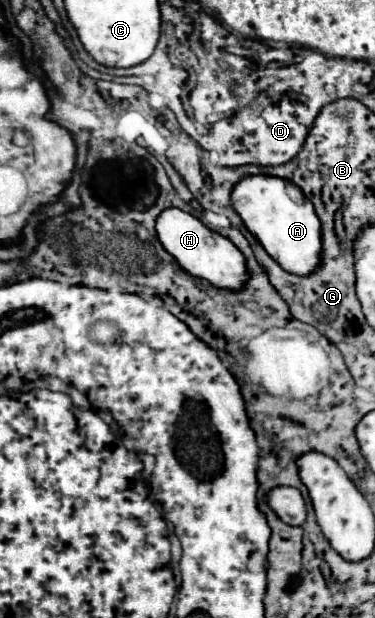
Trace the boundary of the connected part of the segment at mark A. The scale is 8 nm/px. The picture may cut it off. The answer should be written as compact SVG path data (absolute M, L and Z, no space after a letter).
M249 176L237 182L231 198L233 208L243 218L247 230L283 270L297 276L309 276L321 266L321 220L309 198L305 198L293 182L277 176Z

